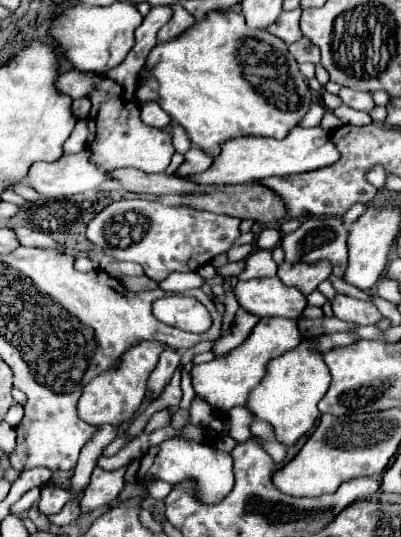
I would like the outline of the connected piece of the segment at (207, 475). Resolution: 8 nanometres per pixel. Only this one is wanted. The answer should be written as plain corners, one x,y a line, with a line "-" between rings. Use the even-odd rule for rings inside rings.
168,439
158,447
150,449
142,457
142,467
138,471
138,479
148,487
152,479
162,479
168,483
180,483
184,479
196,479
196,496
203,503
216,503
230,493
234,477
232,477
232,457
228,453
218,451
208,441
194,443
184,439

